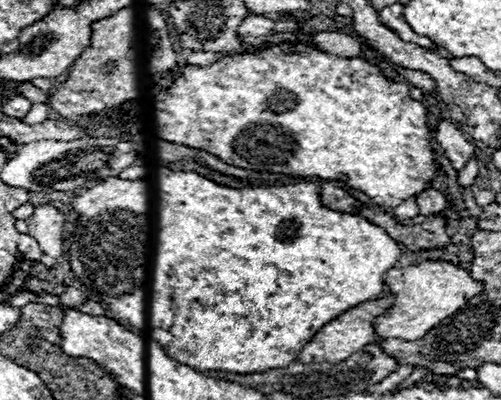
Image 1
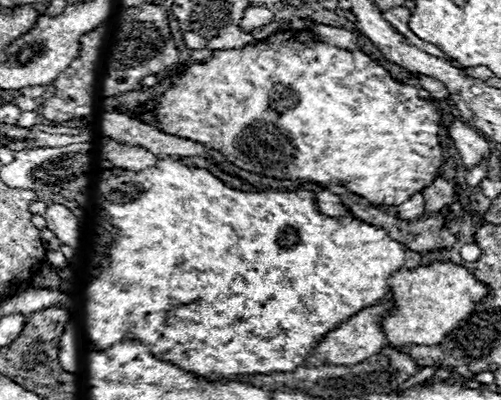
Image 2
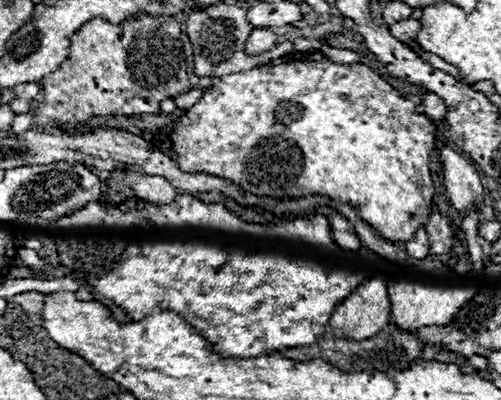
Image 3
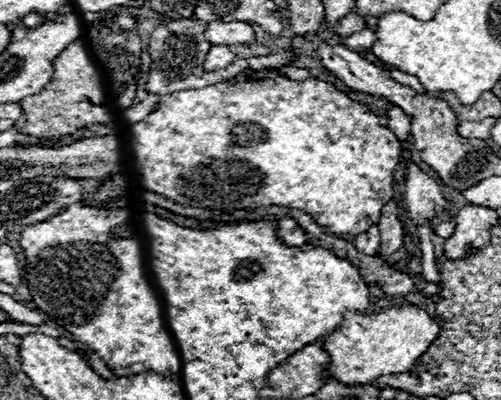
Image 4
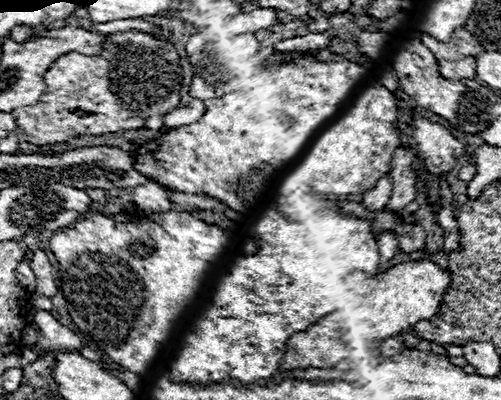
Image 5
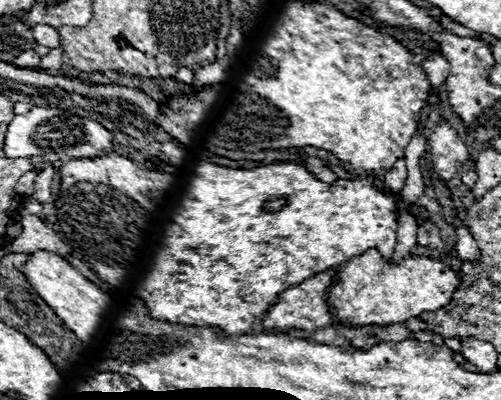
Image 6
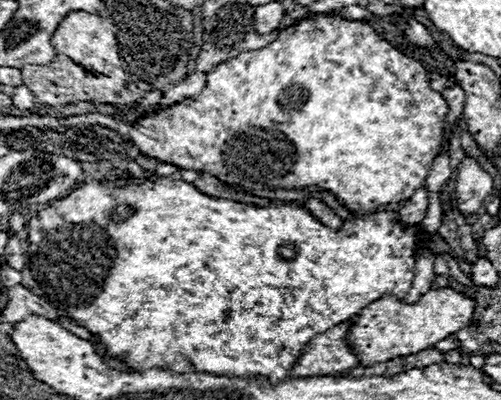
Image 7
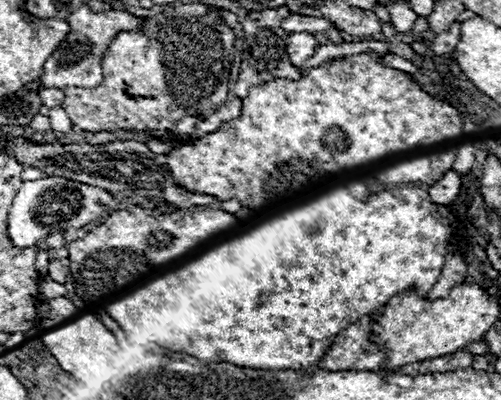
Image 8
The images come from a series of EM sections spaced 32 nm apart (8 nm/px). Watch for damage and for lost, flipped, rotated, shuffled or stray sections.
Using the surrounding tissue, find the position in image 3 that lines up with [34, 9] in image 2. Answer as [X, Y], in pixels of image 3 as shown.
[30, 1]

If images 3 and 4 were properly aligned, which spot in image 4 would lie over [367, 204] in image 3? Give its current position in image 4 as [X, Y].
[327, 210]

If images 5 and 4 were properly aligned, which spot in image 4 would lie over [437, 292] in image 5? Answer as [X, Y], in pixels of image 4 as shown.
[423, 344]

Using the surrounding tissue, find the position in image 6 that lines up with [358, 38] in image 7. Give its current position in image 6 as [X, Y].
[318, 15]

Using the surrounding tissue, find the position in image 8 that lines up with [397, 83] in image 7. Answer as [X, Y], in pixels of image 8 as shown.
[429, 128]

